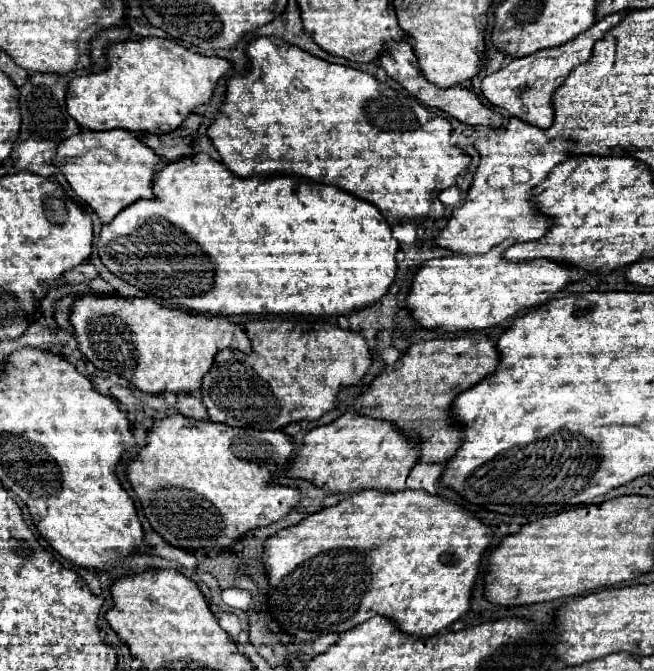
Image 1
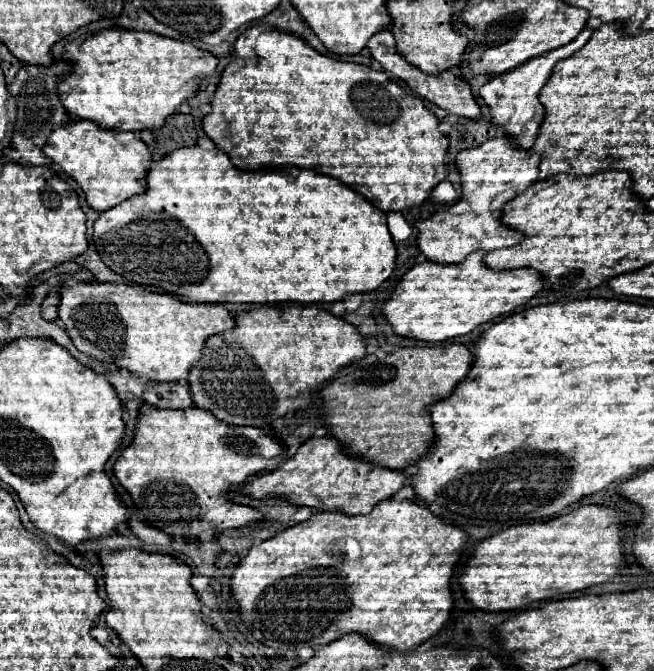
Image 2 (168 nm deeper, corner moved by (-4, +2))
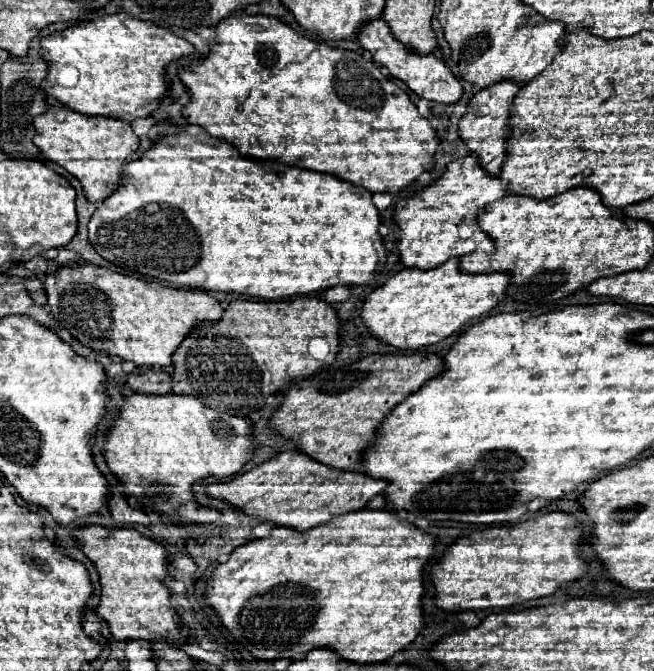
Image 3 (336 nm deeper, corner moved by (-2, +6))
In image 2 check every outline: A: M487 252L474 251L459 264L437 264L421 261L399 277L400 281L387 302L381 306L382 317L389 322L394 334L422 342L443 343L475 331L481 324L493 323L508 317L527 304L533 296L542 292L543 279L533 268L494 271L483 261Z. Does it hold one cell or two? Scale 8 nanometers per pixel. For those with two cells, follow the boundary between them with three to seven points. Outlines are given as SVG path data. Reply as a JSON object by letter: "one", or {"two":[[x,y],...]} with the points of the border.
{"A":"one"}

